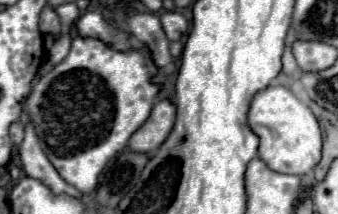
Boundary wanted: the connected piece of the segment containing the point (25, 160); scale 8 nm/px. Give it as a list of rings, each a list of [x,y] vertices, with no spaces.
[[[28,124],[26,126],[26,134],[24,134],[24,142],[20,144],[20,160],[22,160],[22,170],[28,176],[34,176],[38,180],[42,180],[54,194],[70,194],[80,198],[80,192],[66,184],[56,168],[50,164],[50,160],[46,158],[46,154],[42,152],[40,144],[38,144],[38,136],[34,132],[34,126]]]

